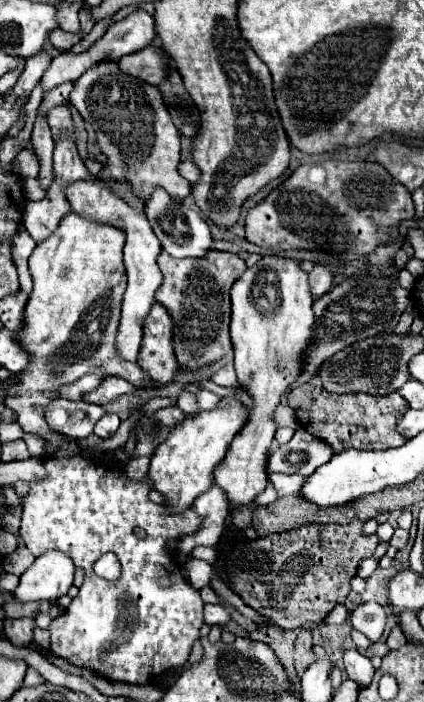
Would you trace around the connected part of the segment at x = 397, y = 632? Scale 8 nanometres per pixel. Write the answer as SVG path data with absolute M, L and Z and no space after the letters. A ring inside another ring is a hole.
M394 626L394 630L390 632L390 636L388 636L388 640L386 640L386 646L388 646L390 650L398 650L398 648L402 648L404 644L406 644L406 638L404 638L402 630L400 630L398 626Z

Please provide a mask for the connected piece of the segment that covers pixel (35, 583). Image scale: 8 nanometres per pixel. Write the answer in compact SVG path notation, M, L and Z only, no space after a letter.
M46 552L36 558L36 562L20 576L18 588L12 592L16 600L20 602L32 602L32 600L46 600L54 604L60 596L66 596L74 580L74 562L64 556L62 552Z

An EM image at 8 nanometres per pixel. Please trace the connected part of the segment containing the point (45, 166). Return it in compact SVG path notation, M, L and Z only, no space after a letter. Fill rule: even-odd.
M40 112L36 116L36 124L34 124L34 132L32 132L32 148L40 156L40 174L38 174L40 188L48 190L48 184L52 184L54 140L52 140L52 132L50 132L50 126L46 122L46 116L42 116Z

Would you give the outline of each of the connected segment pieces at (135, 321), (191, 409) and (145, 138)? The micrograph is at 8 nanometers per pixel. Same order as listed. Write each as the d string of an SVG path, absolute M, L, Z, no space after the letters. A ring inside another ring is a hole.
M84 180L80 184L68 184L68 204L70 204L72 212L76 212L78 216L82 216L90 222L108 224L108 226L114 226L114 228L126 232L123 261L126 264L126 274L128 274L128 288L126 288L124 300L122 300L122 318L120 318L120 328L118 328L118 350L124 360L136 362L140 340L142 340L142 320L150 312L150 308L154 304L154 294L156 294L158 286L162 284L162 274L160 274L160 268L156 266L156 258L162 250L160 242L154 236L146 214L132 208L124 198L116 196L108 186L102 186L92 180Z
M182 390L180 392L178 406L180 406L180 410L184 410L186 416L196 416L196 412L200 412L200 408L196 404L196 396L190 390Z
M102 62L88 68L70 92L70 104L92 124L96 144L108 162L100 172L104 182L120 182L144 204L154 188L164 188L172 200L182 202L190 194L190 184L178 174L180 132L174 126L156 86L144 84L118 70L116 62Z

